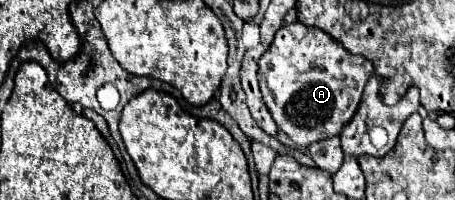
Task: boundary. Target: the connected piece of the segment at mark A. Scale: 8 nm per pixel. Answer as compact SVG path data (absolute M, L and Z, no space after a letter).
M299 21L283 25L259 59L263 101L277 127L297 147L309 147L325 137L341 135L341 129L357 111L369 77L373 77L373 65L365 57L349 53L321 29L309 29Z

